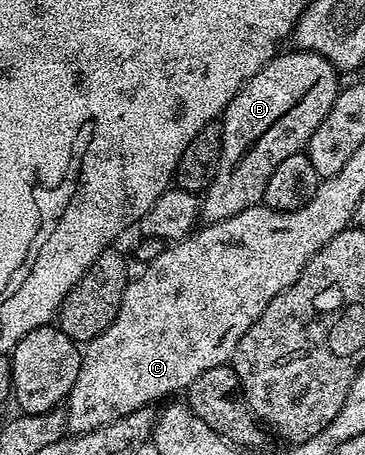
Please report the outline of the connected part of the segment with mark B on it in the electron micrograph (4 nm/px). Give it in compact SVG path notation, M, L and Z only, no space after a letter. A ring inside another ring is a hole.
M302 50L290 51L276 54L227 103L227 108L221 117L223 125L221 162L217 166L217 174L213 182L201 196L201 216L204 221L214 222L233 218L233 214L241 214L241 210L262 205L265 186L269 186L269 178L273 175L273 170L277 170L277 166L281 166L281 162L285 162L289 154L304 151L313 130L321 126L321 118L329 114L329 106L333 106L341 87L340 73L321 54Z

